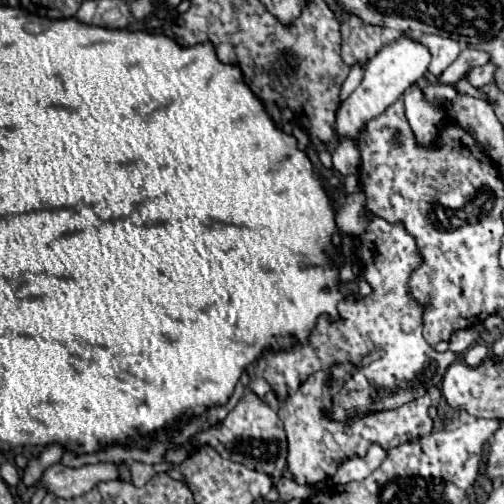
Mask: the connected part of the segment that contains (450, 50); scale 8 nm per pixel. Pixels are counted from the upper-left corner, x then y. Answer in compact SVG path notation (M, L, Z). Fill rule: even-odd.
M421 36L419 38L431 52L431 64L429 64L429 72L433 76L443 74L443 70L447 70L447 66L451 66L451 62L455 62L455 58L461 54L459 42L451 40L451 38L443 38L443 36Z

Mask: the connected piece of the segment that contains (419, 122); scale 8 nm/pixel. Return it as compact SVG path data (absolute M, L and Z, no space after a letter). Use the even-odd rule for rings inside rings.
M411 84L405 94L403 94L403 102L405 102L405 114L407 120L413 128L413 134L417 138L419 144L431 144L437 134L439 128L443 126L445 120L445 112L437 106L433 106L425 94L423 88L419 84Z

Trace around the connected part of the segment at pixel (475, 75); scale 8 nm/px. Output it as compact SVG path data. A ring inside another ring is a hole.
M487 62L485 66L473 68L473 70L467 74L467 80L471 82L471 86L483 88L483 86L487 86L489 82L493 82L493 76L495 76L495 64L493 64L493 62Z

